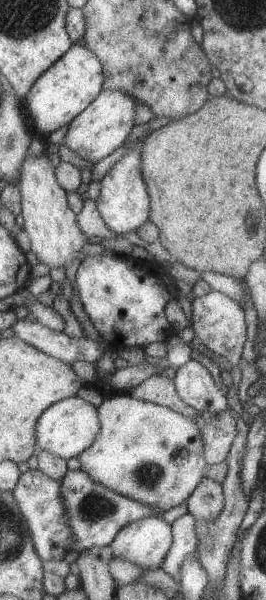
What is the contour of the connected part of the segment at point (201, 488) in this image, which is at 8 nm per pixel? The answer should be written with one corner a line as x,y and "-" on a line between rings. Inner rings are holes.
204,476
186,498
185,504
195,520
214,521
224,505
221,485

